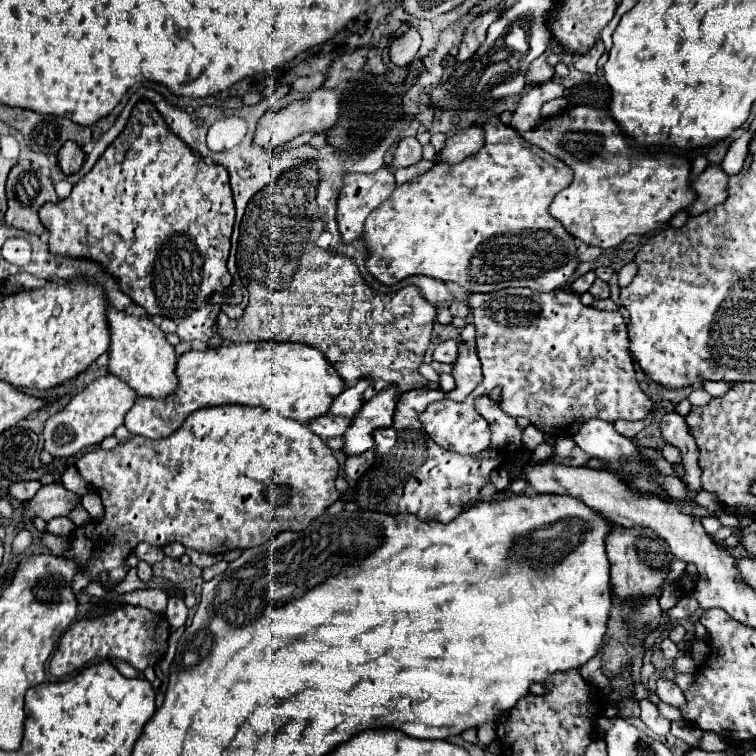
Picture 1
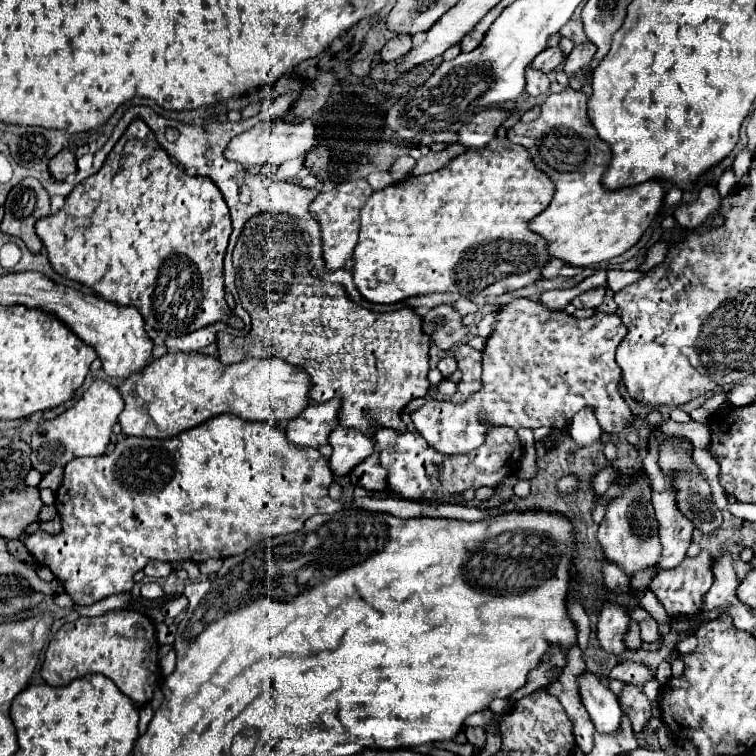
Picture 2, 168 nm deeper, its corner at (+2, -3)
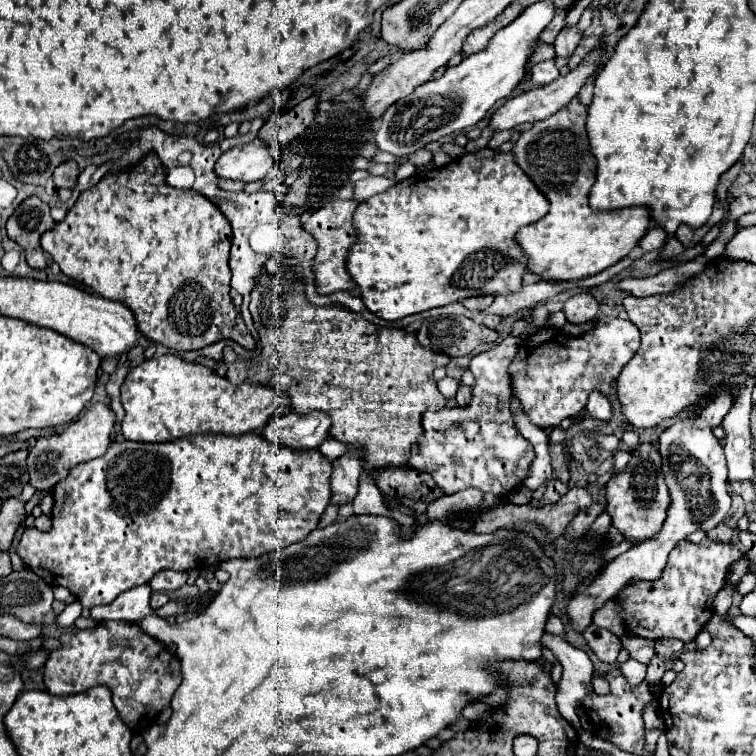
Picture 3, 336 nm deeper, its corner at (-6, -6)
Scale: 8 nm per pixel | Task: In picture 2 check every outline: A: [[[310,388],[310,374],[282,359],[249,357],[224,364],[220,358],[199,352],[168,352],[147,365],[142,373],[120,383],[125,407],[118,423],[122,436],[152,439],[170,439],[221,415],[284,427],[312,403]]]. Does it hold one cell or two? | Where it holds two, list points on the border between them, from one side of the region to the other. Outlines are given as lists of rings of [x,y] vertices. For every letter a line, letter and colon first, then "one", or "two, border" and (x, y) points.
A: one

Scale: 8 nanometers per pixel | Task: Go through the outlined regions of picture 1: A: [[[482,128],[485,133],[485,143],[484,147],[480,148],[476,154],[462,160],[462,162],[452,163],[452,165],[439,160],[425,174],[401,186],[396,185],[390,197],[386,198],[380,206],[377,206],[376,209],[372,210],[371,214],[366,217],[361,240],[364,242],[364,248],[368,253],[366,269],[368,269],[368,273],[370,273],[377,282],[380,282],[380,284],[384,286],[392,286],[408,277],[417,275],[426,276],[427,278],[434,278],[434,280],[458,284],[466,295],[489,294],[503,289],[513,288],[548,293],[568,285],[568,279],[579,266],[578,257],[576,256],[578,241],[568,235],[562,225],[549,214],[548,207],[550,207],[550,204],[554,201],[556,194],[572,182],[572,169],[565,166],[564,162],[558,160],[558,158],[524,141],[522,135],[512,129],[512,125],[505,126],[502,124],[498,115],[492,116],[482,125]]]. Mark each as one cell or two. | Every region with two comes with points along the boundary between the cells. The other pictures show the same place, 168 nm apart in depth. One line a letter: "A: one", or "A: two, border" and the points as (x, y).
A: one

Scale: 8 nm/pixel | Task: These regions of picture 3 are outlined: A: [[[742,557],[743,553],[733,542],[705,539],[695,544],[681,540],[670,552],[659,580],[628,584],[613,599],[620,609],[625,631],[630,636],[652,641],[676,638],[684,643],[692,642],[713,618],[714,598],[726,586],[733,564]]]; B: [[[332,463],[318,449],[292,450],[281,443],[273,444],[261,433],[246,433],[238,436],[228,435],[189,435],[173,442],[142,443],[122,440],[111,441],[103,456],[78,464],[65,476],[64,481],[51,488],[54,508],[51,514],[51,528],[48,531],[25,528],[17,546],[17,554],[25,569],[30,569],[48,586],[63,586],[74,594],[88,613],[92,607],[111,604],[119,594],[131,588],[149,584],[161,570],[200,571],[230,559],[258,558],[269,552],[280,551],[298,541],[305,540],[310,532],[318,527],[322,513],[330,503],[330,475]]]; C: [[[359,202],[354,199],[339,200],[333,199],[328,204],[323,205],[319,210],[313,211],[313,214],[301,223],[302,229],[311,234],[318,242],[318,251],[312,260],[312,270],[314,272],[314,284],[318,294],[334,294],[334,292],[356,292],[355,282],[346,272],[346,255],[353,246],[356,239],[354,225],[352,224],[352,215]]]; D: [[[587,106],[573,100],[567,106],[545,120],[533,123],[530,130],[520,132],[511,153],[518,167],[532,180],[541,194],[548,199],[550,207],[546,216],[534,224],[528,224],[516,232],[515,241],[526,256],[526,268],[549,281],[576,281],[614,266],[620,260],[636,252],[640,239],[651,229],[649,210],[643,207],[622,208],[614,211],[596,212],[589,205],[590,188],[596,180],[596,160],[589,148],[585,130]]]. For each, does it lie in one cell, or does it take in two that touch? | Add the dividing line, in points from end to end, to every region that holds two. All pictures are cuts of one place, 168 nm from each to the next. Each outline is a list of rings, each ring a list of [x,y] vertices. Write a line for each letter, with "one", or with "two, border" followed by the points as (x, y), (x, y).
A: one
B: one
C: one
D: one

